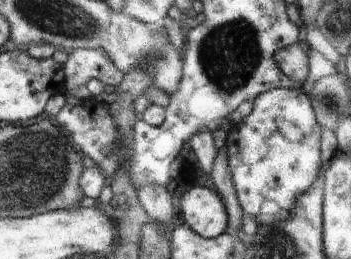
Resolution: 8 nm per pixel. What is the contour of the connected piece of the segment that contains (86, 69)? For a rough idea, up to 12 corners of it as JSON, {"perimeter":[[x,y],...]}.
{"perimeter":[[102,48],[73,50],[64,65],[70,92],[94,78],[111,86],[125,72]]}

